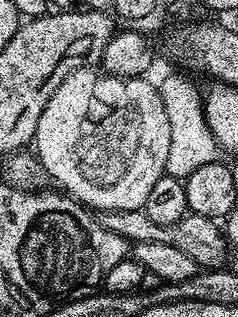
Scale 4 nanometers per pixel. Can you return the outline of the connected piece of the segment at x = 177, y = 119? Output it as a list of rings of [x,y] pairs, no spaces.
[[[168,75],[159,82],[160,98],[170,120],[170,148],[167,155],[165,174],[186,179],[198,168],[219,158],[220,146],[204,115],[204,100],[199,90],[188,78]]]

